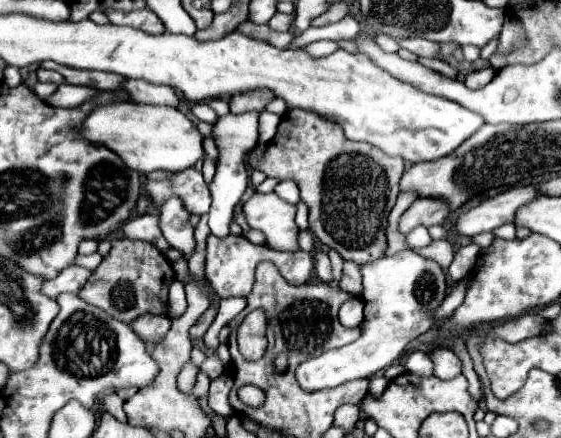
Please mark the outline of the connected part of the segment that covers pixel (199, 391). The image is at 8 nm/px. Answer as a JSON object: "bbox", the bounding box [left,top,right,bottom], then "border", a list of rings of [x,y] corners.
{"bbox":[193,371,211,399],"border":[[[199,371],[196,376],[195,385],[193,388],[193,395],[198,399],[207,396],[210,382],[211,380],[208,378],[208,376],[205,373]]]}

